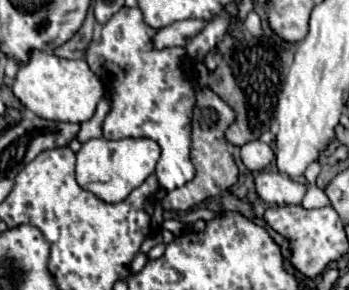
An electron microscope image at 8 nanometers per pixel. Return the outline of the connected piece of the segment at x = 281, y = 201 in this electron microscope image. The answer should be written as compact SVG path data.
M260 172L256 176L256 192L264 202L272 206L302 204L302 198L306 194L306 184L292 180L280 172Z

